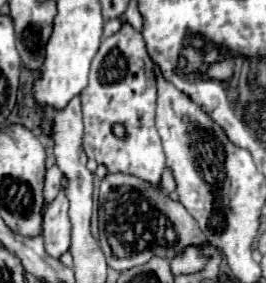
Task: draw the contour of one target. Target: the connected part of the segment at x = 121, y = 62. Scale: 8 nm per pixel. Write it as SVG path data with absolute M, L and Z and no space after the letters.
M129 23L123 25L121 31L117 31L115 35L111 37L105 37L101 41L101 47L97 51L97 55L93 57L93 63L91 63L91 71L89 71L89 83L87 87L83 89L81 93L81 105L83 105L83 151L87 153L89 159L95 159L97 163L105 165L109 173L127 173L127 175L135 175L155 187L161 187L159 181L161 181L161 175L163 175L163 169L165 169L165 155L163 155L163 149L161 149L161 139L159 139L159 133L155 129L155 101L157 101L157 85L155 85L155 65L153 61L149 59L147 55L147 49L145 49L145 41L141 37L139 31L135 31Z

